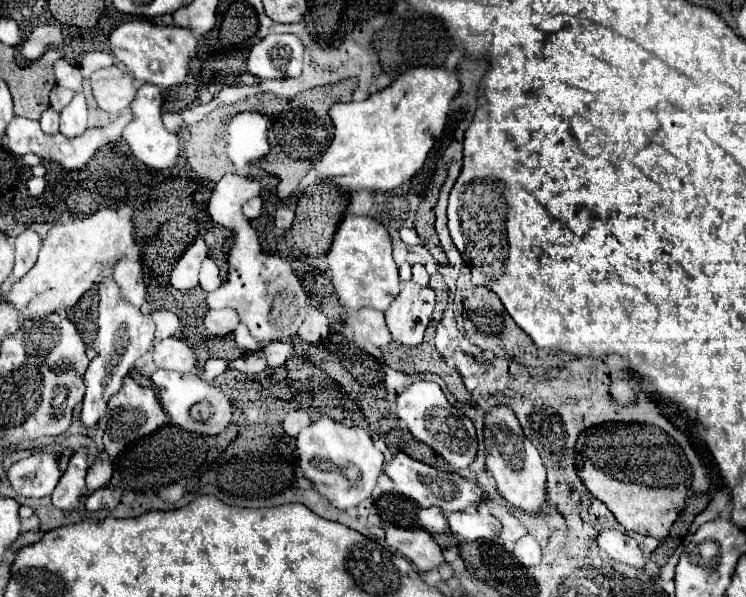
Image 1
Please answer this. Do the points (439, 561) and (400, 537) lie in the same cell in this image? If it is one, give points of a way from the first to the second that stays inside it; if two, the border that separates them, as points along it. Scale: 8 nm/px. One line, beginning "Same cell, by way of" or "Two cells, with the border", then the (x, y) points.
Same cell, by way of (420, 543)

